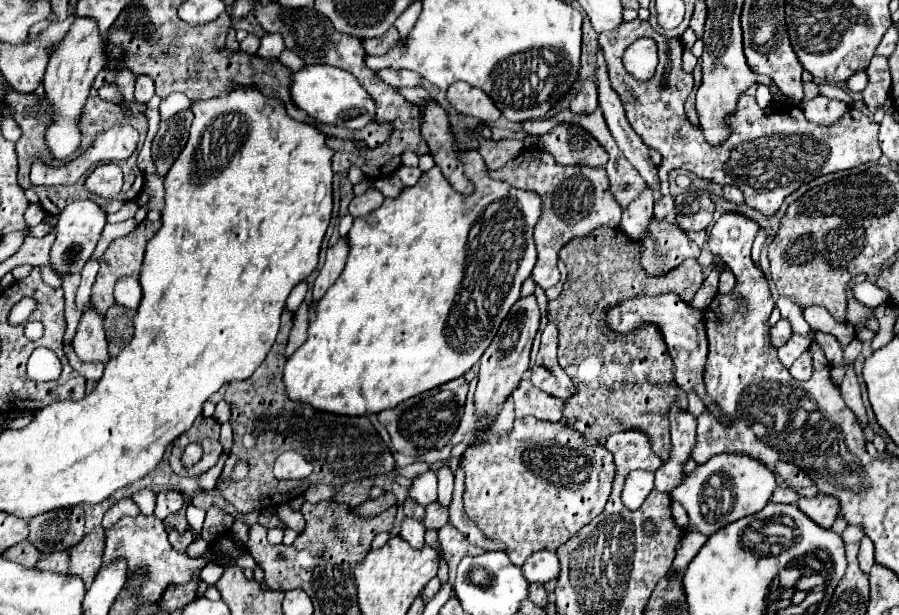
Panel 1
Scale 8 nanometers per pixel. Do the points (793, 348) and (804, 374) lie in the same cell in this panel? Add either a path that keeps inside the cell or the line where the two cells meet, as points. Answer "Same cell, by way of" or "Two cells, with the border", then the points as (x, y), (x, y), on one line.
Two cells, with the border (789, 367), (803, 353), (808, 352)

